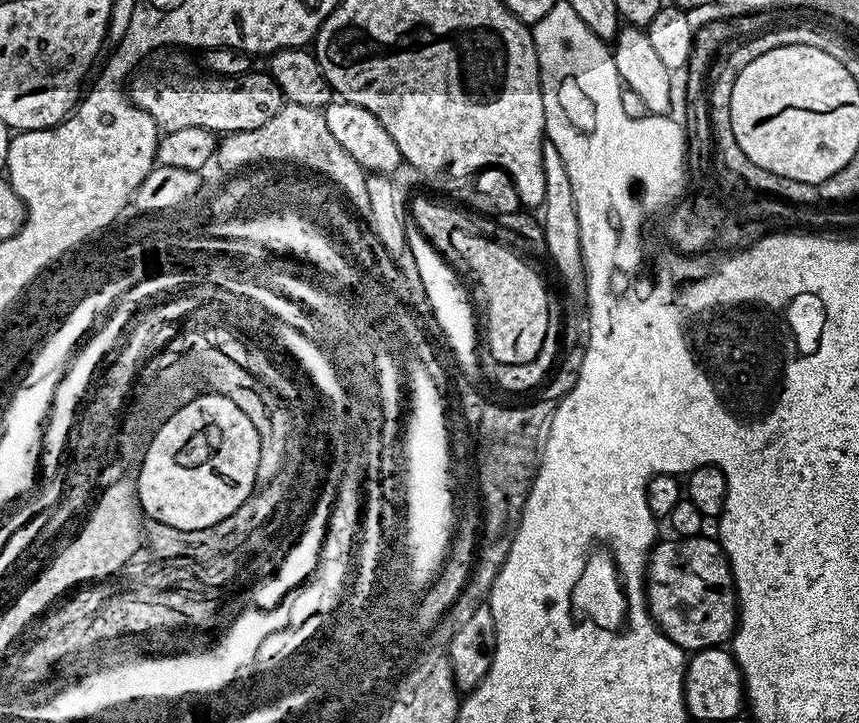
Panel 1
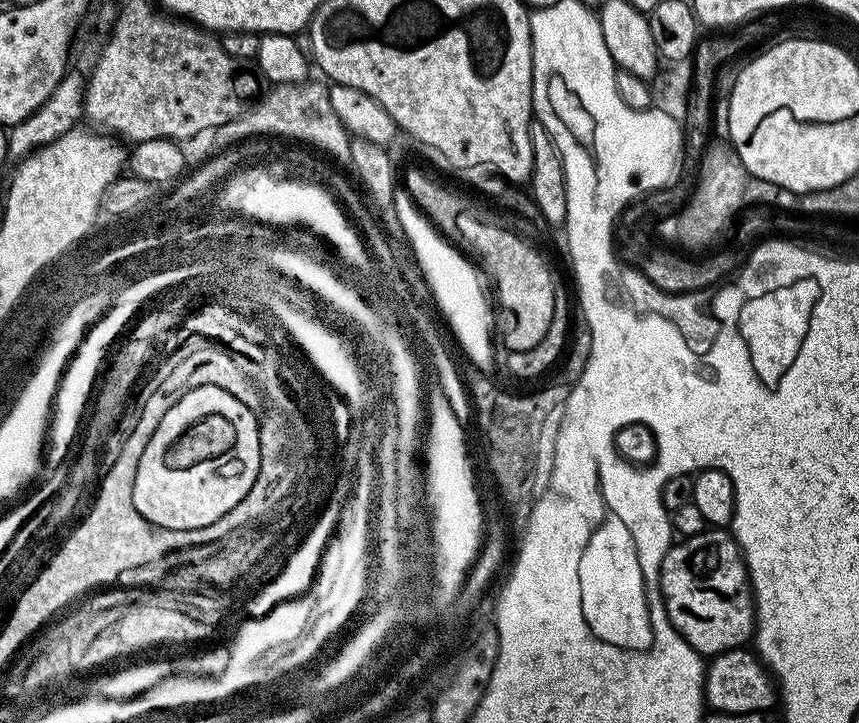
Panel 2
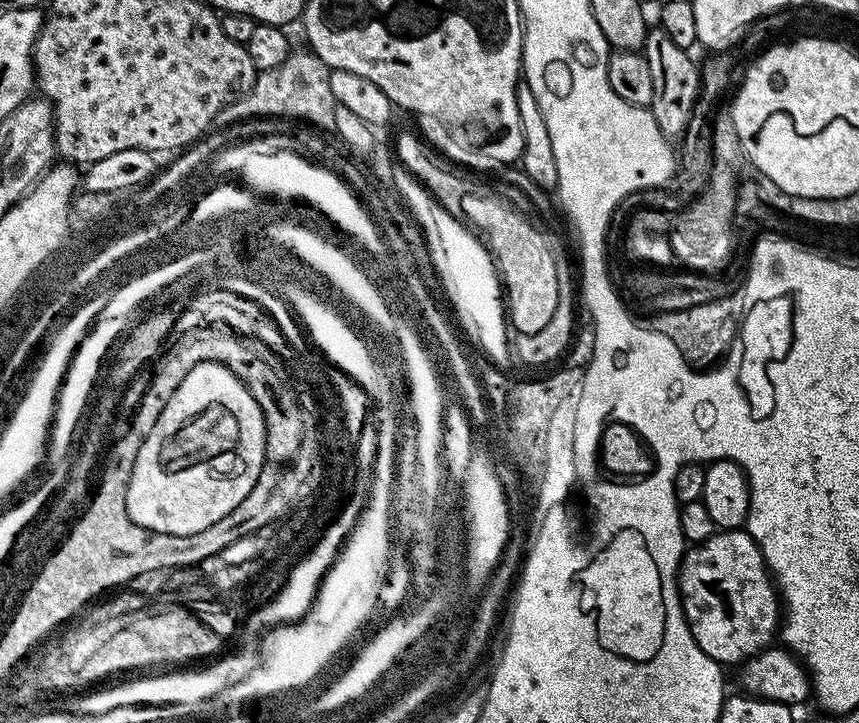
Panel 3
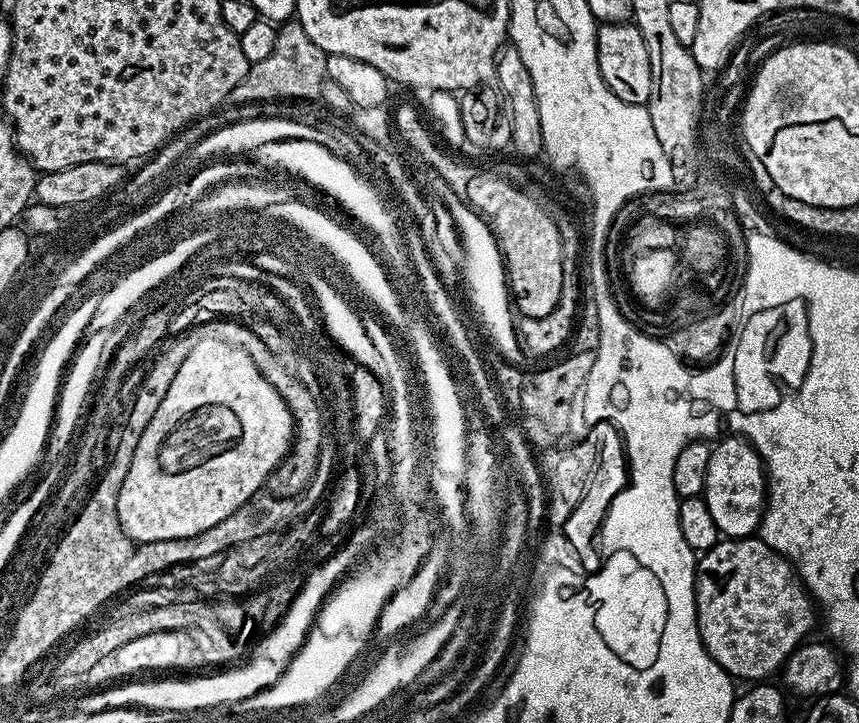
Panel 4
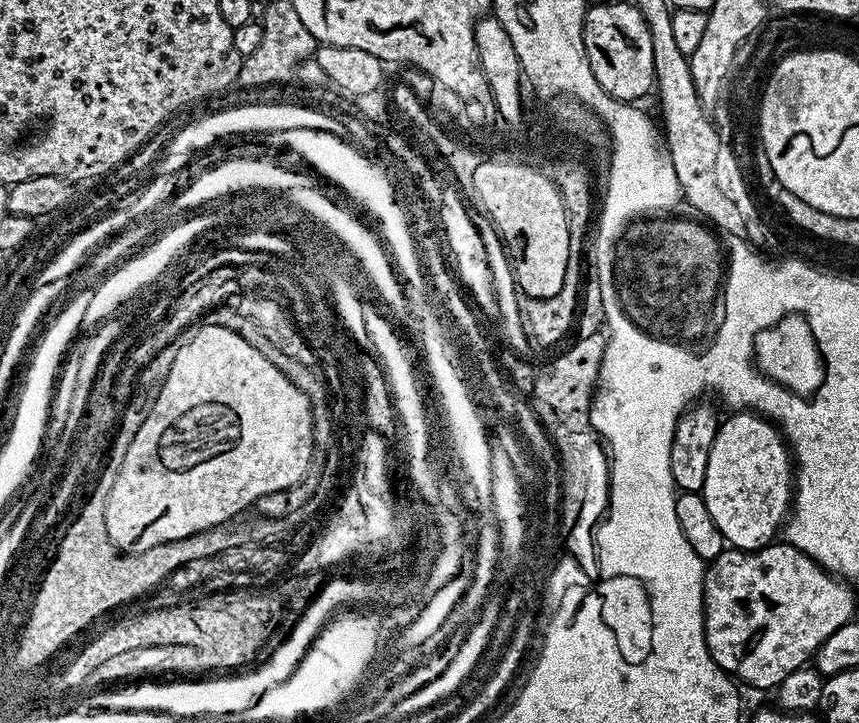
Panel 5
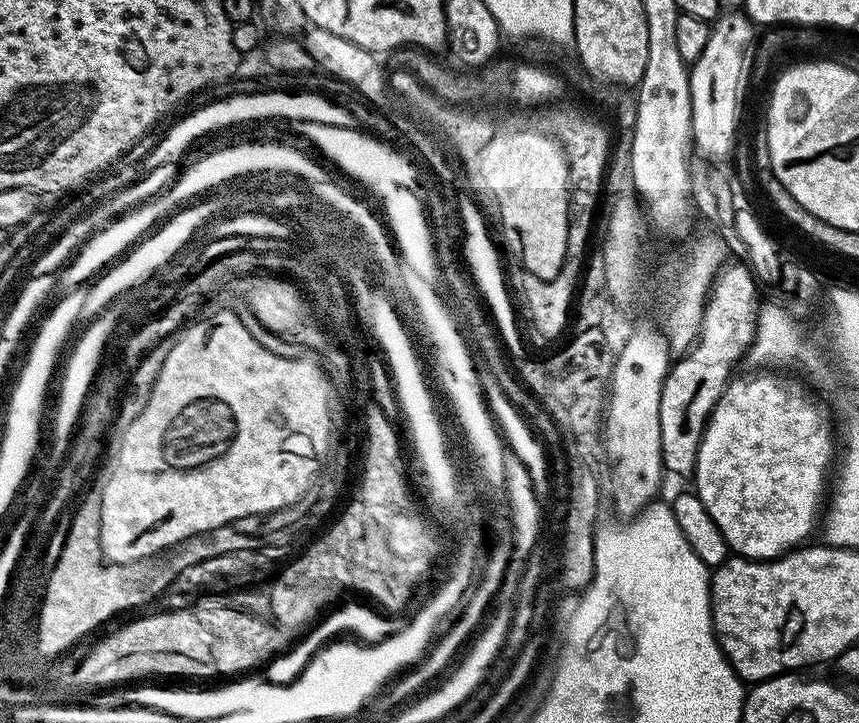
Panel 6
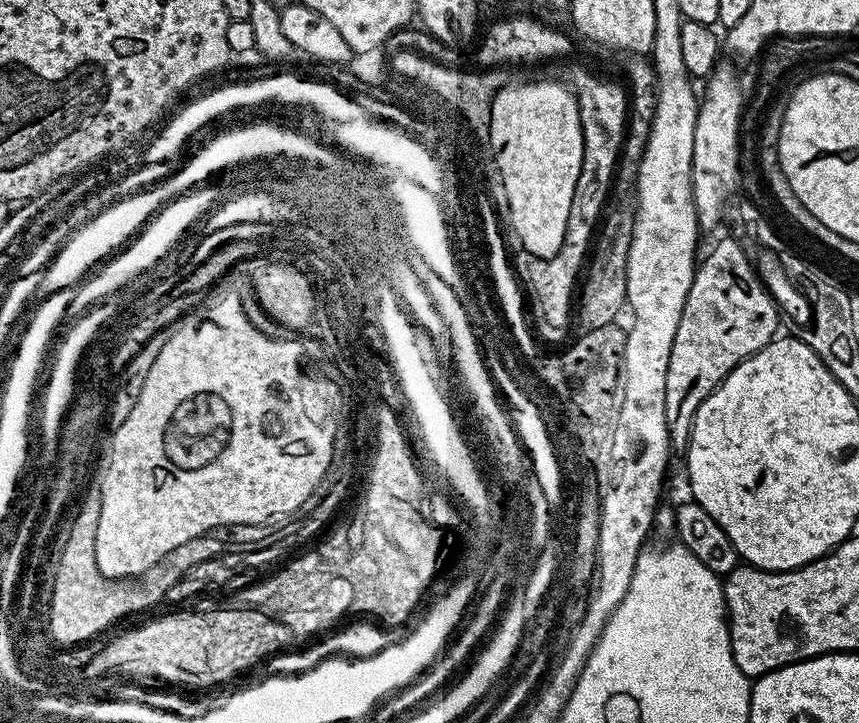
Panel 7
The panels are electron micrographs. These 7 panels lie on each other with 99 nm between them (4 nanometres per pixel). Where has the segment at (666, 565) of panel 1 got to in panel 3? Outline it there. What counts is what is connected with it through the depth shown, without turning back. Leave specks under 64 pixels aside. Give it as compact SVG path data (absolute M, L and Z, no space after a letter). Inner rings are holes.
M720 530L683 554L678 573L680 604L694 642L721 666L740 666L777 639L782 601L760 546L746 530Z

